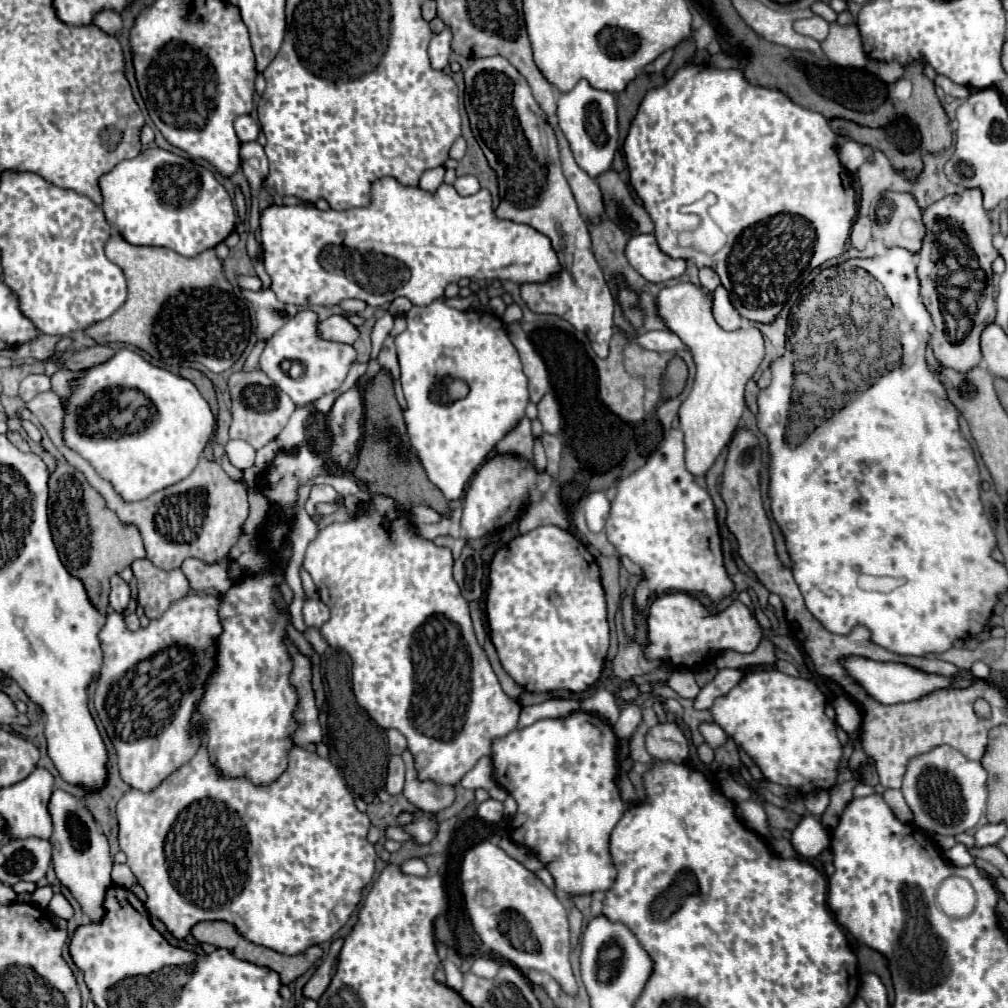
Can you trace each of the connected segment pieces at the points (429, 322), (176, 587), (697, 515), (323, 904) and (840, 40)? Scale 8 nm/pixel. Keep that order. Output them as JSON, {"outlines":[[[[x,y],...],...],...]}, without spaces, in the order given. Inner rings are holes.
{"outlines":[[[[445,297],[435,299],[425,307],[411,307],[405,315],[407,327],[395,337],[397,357],[401,365],[401,387],[407,399],[407,435],[411,447],[419,455],[431,481],[443,491],[447,501],[459,499],[465,485],[475,475],[475,471],[485,463],[495,445],[525,417],[525,407],[529,403],[527,377],[523,375],[519,353],[507,337],[505,323],[493,313],[479,311],[459,311],[445,303]],[[451,375],[469,385],[469,393],[453,403],[443,403],[443,379]]],[[[139,559],[131,565],[139,587],[139,605],[149,619],[157,619],[167,607],[189,593],[189,579],[181,569],[163,571],[149,559]]],[[[671,429],[667,443],[655,451],[655,455],[635,473],[619,479],[617,495],[611,501],[609,519],[605,525],[605,533],[609,543],[625,557],[629,557],[635,565],[641,567],[641,581],[635,587],[635,611],[643,611],[649,607],[649,599],[659,597],[663,593],[705,593],[715,605],[735,591],[735,583],[725,571],[723,565],[723,551],[721,551],[721,537],[717,525],[717,511],[713,505],[711,495],[707,489],[699,487],[693,477],[693,519],[669,519],[673,509],[681,505],[681,495],[689,485],[687,475],[691,475],[685,467],[685,445],[683,433],[679,429]]],[[[203,743],[199,751],[179,769],[175,769],[159,787],[155,787],[149,793],[129,789],[119,801],[117,801],[117,821],[119,821],[119,849],[127,855],[127,865],[137,877],[137,883],[145,889],[147,893],[147,911],[149,915],[161,919],[167,927],[167,931],[177,937],[185,939],[191,931],[193,925],[199,921],[227,921],[231,923],[241,937],[255,945],[269,947],[277,953],[285,955],[297,955],[303,953],[311,945],[319,945],[323,941],[329,941],[351,917],[355,911],[357,903],[361,901],[361,893],[365,885],[371,881],[375,873],[375,849],[367,841],[367,831],[369,831],[369,817],[361,813],[355,807],[355,799],[349,793],[347,785],[343,783],[343,777],[335,769],[335,765],[329,759],[319,757],[317,753],[309,753],[303,747],[291,747],[289,751],[289,767],[285,773],[275,779],[269,785],[255,785],[247,777],[223,777],[215,763],[211,763],[207,745]]],[[[831,23],[829,37],[821,43],[823,53],[841,67],[865,67],[867,55],[861,45],[861,35],[857,25],[839,25]]]]}

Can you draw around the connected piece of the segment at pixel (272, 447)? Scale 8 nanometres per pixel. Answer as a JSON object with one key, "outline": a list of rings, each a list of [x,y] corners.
{"outline":[[[271,441],[271,443],[267,443],[267,447],[263,447],[263,449],[259,449],[257,451],[257,457],[255,457],[255,465],[259,467],[259,469],[267,469],[269,465],[271,465],[271,461],[275,459],[275,455],[279,453],[279,447],[277,447],[277,441]]]}

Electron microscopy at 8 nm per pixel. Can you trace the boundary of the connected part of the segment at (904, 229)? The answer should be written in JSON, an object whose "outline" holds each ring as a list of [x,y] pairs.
{"outline":[[[885,191],[871,203],[869,217],[873,221],[873,237],[883,241],[885,247],[903,247],[911,253],[917,253],[921,249],[921,241],[925,237],[925,223],[921,219],[921,209],[911,193],[897,193],[897,191]]]}

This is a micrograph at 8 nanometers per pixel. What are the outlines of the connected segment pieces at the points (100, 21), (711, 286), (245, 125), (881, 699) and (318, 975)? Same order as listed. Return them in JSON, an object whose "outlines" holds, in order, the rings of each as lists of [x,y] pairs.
{"outlines":[[[[105,9],[105,11],[95,13],[93,23],[95,23],[97,27],[101,27],[103,31],[111,33],[111,35],[115,35],[115,33],[121,29],[121,17],[119,17],[115,11],[111,11],[111,9]]],[[[703,267],[699,271],[699,283],[701,283],[701,287],[707,287],[707,291],[715,291],[721,285],[719,275],[713,269],[709,269],[709,267]]],[[[241,115],[239,119],[235,119],[235,133],[241,143],[255,141],[259,135],[259,123],[253,121],[249,115]]],[[[851,655],[851,657],[841,657],[839,663],[845,667],[845,671],[867,691],[869,697],[873,697],[877,703],[881,705],[895,705],[895,703],[907,703],[907,701],[915,701],[915,699],[921,699],[937,689],[949,689],[949,687],[971,687],[977,677],[967,671],[967,669],[959,669],[955,677],[947,677],[947,675],[935,675],[935,673],[925,673],[921,669],[915,669],[911,665],[905,665],[905,663],[893,663],[893,661],[887,661],[887,663],[881,663],[881,661],[873,661],[873,659],[865,659],[865,657],[857,657],[857,655]]],[[[335,941],[335,943],[331,945],[329,955],[325,957],[325,961],[317,967],[317,971],[313,973],[313,977],[311,977],[309,983],[305,985],[305,989],[303,989],[305,997],[309,997],[309,999],[319,999],[319,997],[325,993],[325,989],[329,987],[331,977],[333,977],[333,971],[335,971],[335,963],[337,963],[337,959],[339,959],[339,945],[341,945],[341,941]]]]}

